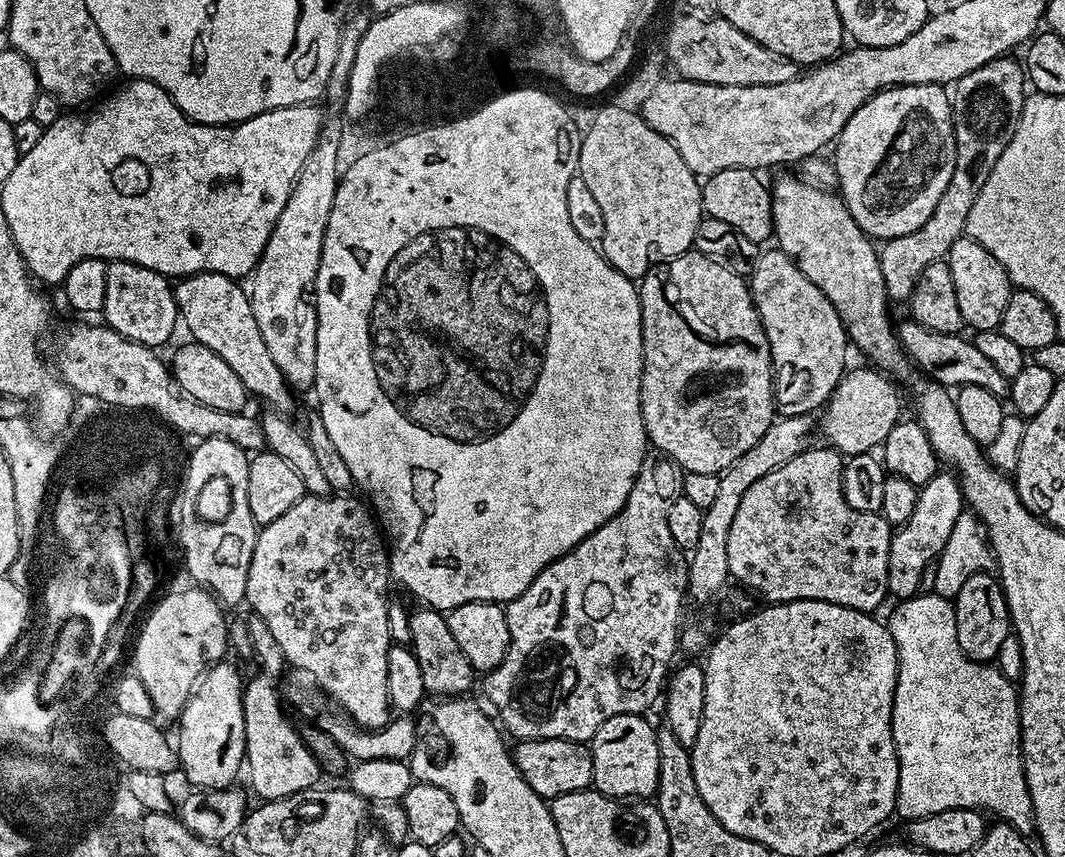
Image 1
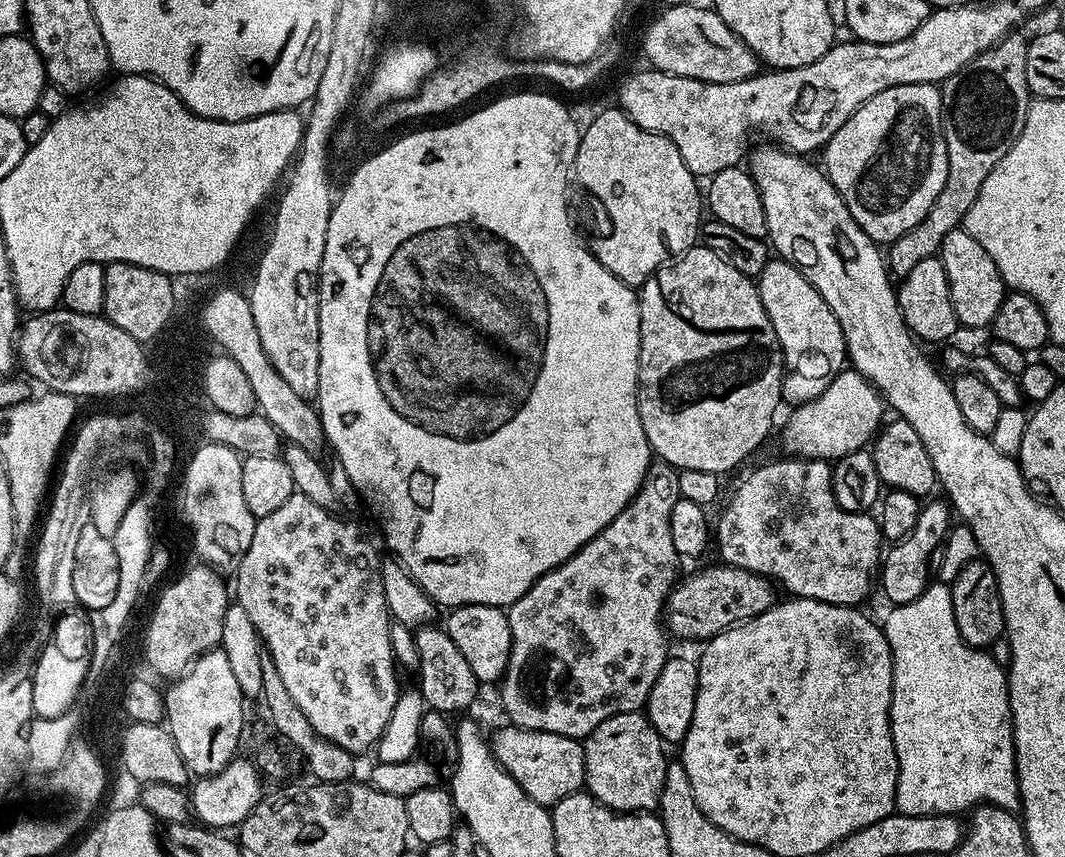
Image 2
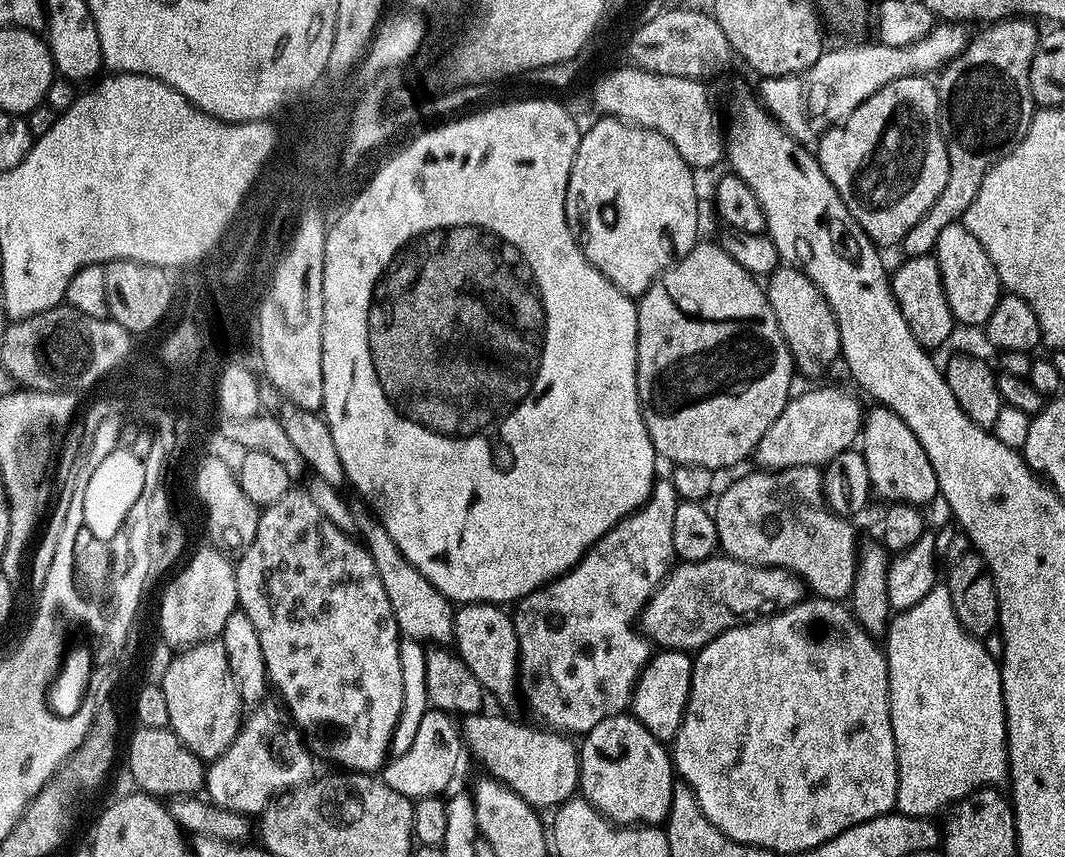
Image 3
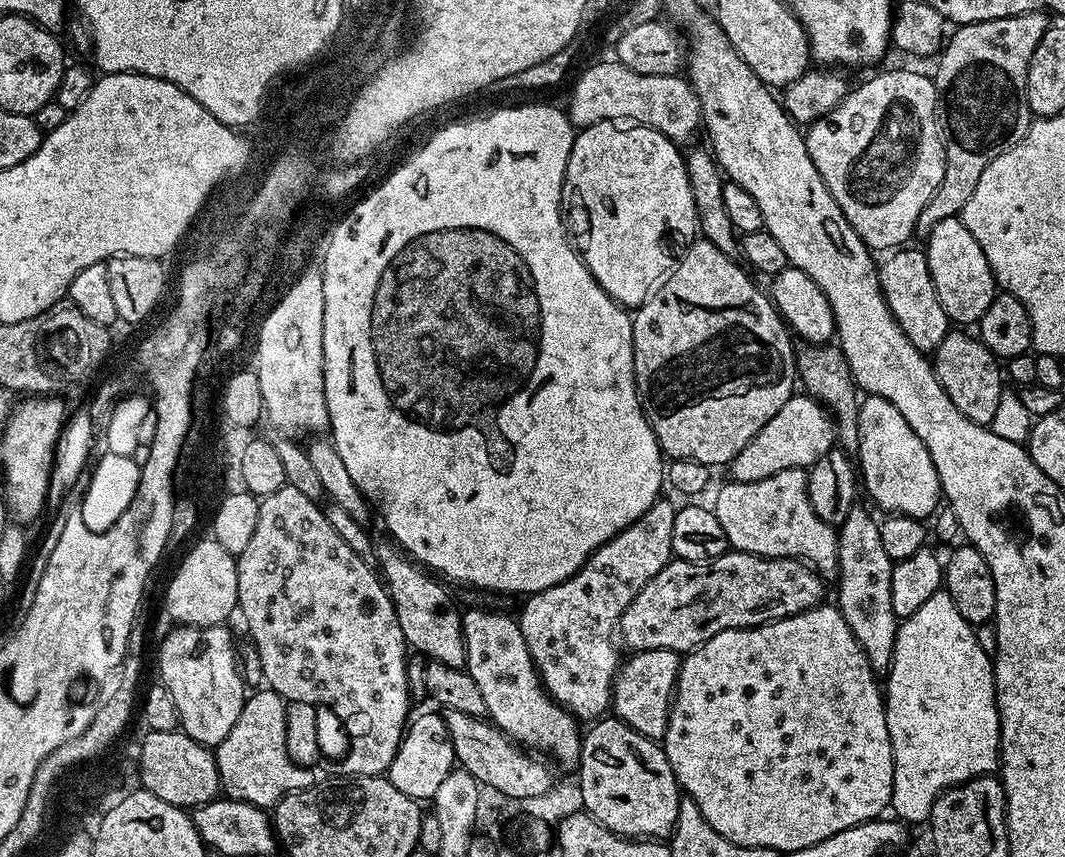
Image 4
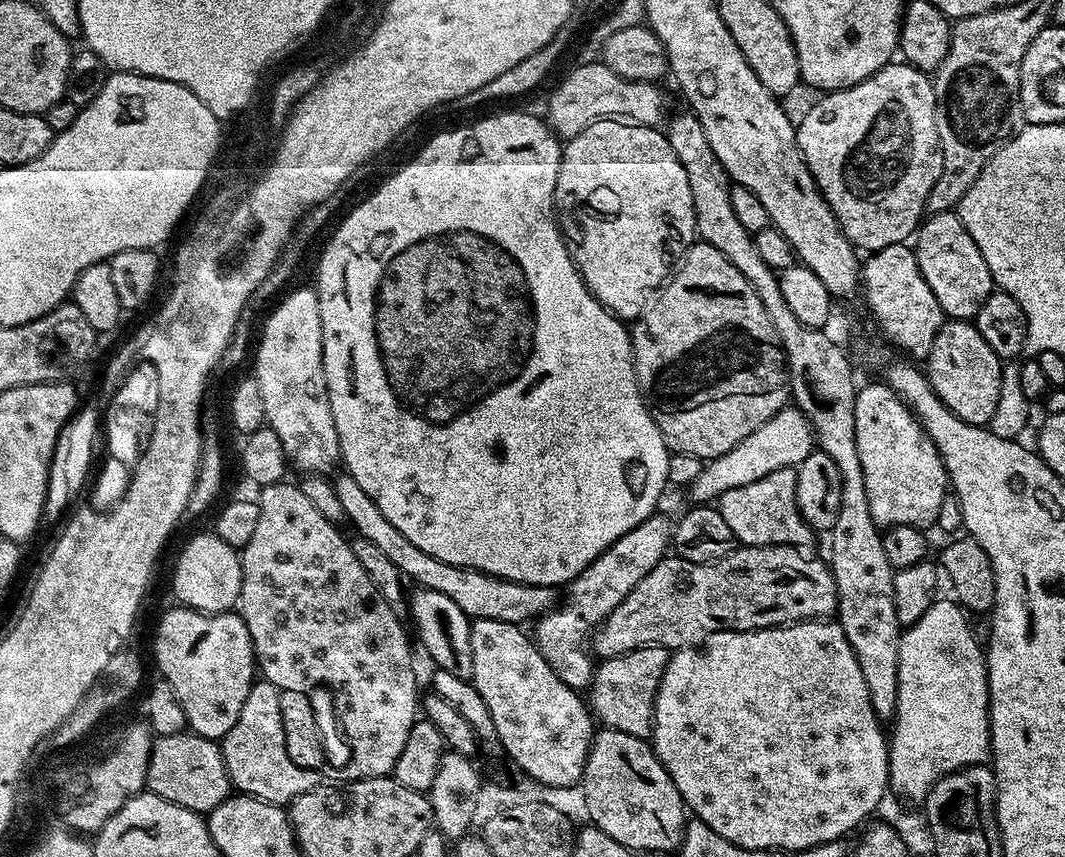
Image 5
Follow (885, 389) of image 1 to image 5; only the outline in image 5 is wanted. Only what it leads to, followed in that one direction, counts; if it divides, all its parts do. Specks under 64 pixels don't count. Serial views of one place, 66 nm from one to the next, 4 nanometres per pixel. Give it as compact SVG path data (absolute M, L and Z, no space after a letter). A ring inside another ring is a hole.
M785 406L777 416L770 418L770 422L762 422L762 426L758 426L758 430L754 430L754 434L746 434L746 438L742 442L738 442L738 446L734 446L734 450L726 450L726 454L705 463L702 474L698 474L696 481L690 485L690 493L692 492L693 498L696 499L693 501L700 506L719 501L720 496L726 494L726 490L734 490L738 486L750 486L750 482L758 482L758 478L766 478L766 474L774 474L774 470L795 468L812 451L814 451L814 433L810 422L799 408Z

